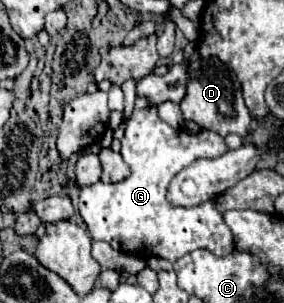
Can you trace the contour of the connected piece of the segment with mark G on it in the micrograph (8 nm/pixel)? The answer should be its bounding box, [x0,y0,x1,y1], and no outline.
[79,98,231,262]

